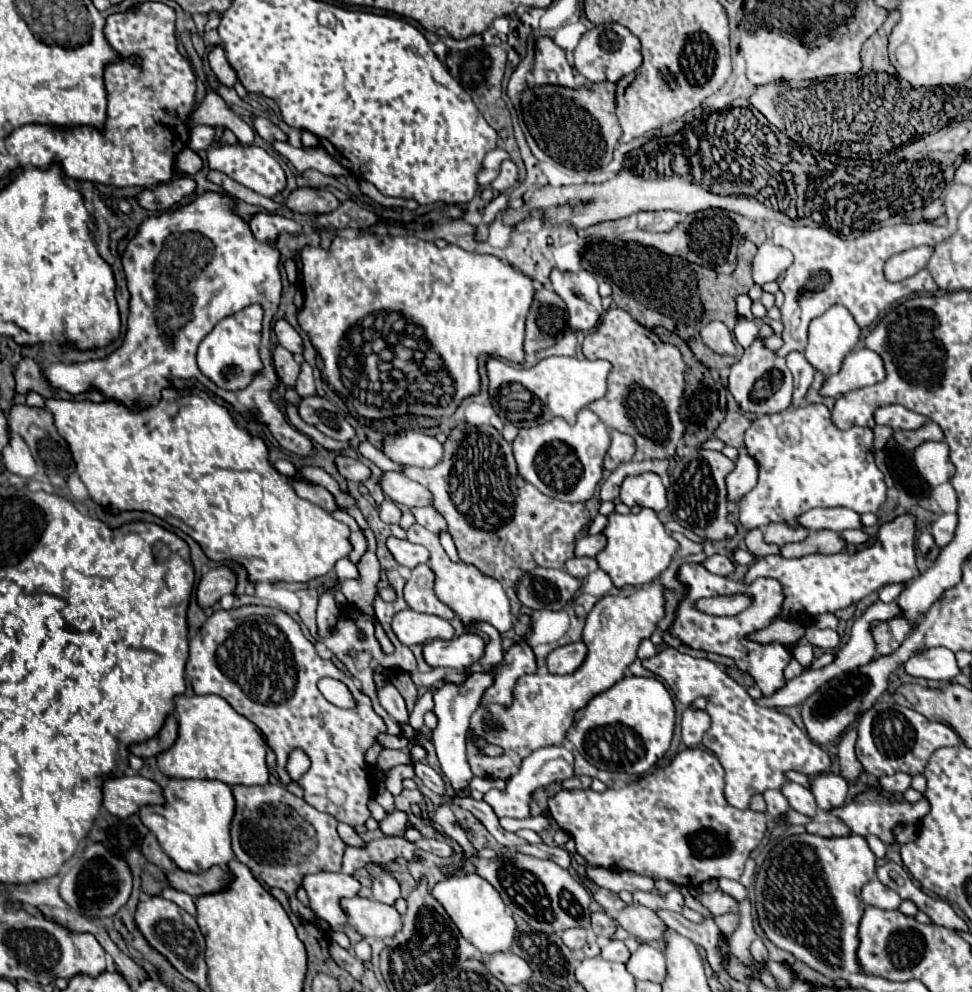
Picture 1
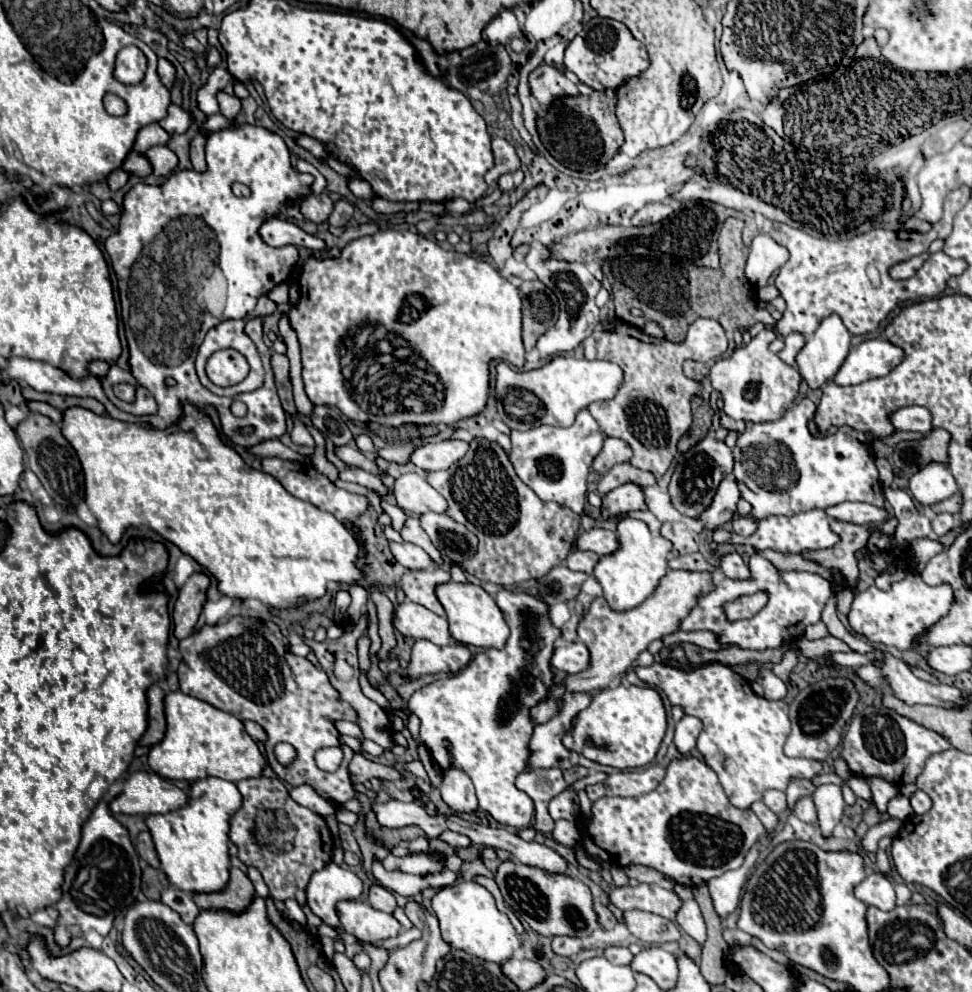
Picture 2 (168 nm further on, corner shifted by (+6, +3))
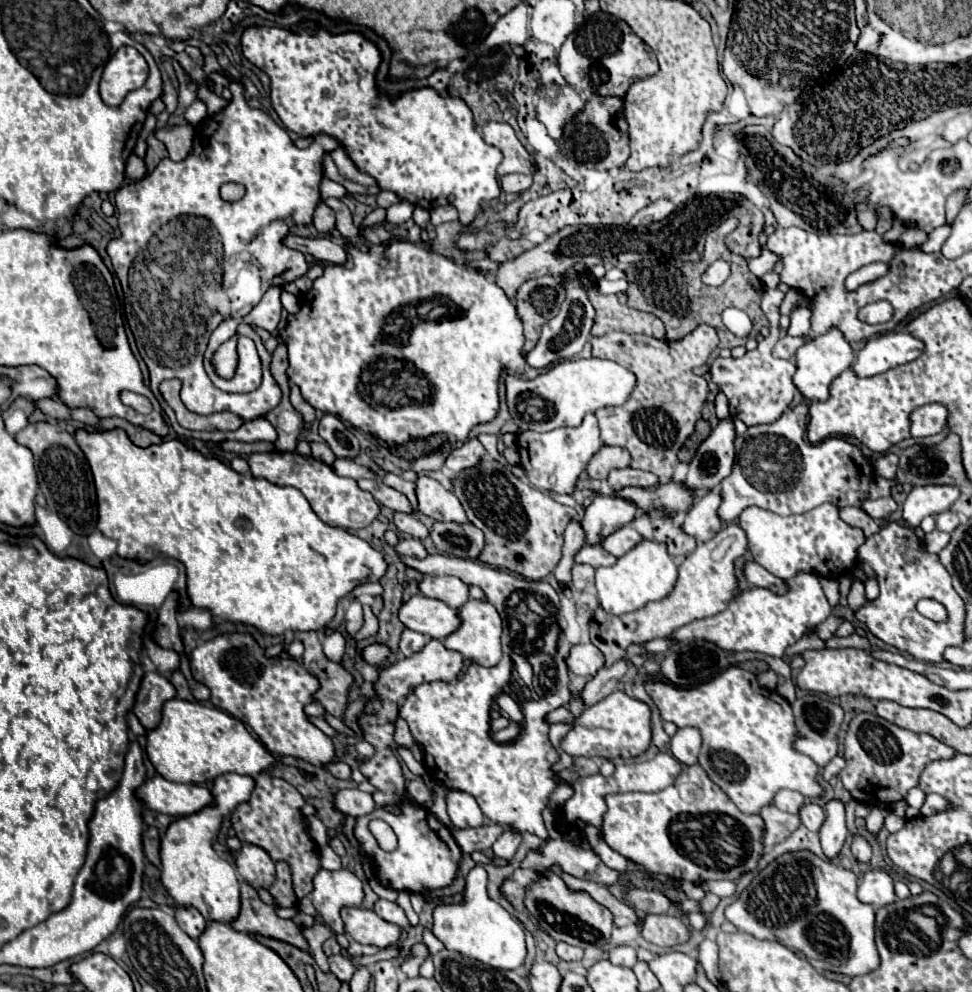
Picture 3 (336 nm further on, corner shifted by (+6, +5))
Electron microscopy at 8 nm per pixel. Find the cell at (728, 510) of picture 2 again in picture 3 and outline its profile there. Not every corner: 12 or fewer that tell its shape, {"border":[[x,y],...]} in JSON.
{"border":[[706,493],[686,515],[682,529],[710,541],[722,527],[720,495]]}

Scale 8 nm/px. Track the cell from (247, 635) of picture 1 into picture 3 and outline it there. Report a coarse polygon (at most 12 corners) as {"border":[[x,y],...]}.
{"border":[[250,635],[196,647],[212,705],[270,751],[316,767],[330,737],[304,713],[318,681]]}

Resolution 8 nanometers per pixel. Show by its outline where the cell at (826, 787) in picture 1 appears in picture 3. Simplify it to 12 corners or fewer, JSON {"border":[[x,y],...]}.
{"border":[[826,803],[820,829],[824,855],[838,857],[848,835],[844,803]]}

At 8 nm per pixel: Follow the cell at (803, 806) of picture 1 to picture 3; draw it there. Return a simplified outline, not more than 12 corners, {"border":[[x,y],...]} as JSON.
{"border":[[816,803],[800,809],[802,825],[818,833],[824,823],[824,809]]}

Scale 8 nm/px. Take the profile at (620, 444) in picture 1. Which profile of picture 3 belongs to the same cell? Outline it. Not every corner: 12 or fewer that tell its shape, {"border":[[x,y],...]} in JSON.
{"border":[[604,445],[590,459],[586,473],[604,481],[612,469],[630,467],[630,453]]}

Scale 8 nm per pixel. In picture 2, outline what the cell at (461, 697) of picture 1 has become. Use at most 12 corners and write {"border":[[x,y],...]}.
{"border":[[444,771],[440,795],[458,813],[478,809],[472,779]]}

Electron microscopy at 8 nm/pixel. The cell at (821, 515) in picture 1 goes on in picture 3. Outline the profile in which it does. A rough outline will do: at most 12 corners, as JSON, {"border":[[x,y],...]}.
{"border":[[892,497],[866,499],[862,509],[884,519],[896,511]]}

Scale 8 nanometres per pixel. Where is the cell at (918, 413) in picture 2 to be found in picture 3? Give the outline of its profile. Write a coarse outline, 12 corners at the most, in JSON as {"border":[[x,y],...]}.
{"border":[[940,403],[918,407],[912,415],[912,437],[940,433],[948,409]]}

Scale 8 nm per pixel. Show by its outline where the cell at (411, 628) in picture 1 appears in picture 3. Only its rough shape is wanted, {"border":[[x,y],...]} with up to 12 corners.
{"border":[[414,595],[400,607],[408,629],[444,639],[460,627],[458,609]]}

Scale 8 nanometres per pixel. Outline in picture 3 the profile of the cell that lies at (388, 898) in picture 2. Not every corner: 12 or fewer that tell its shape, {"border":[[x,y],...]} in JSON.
{"border":[[378,899],[376,911],[384,921],[404,931],[410,921],[396,903]]}

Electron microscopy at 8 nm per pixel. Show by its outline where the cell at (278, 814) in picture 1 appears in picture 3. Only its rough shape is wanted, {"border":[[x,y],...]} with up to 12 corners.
{"border":[[256,777],[232,813],[240,841],[290,865],[298,899],[312,893],[318,847],[284,779]]}

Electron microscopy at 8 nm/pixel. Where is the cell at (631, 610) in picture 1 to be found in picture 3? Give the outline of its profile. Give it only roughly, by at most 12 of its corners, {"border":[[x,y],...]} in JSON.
{"border":[[722,525],[680,565],[674,591],[646,607],[596,609],[590,639],[606,667],[626,647],[726,609],[734,561],[748,551]]}

